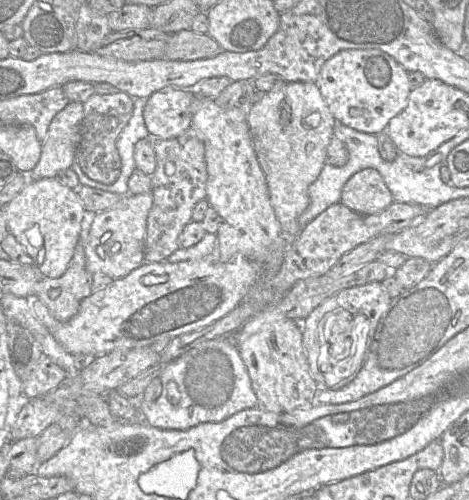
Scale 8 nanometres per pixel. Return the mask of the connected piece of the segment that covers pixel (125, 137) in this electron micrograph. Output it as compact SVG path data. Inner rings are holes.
M134 98L133 114L116 141L116 149L121 160L121 170L117 180L110 185L94 181L84 174L75 159L71 169L76 173L81 185L119 195L130 194L128 180L136 169L134 147L139 140L149 136L143 118L146 100L146 98Z

